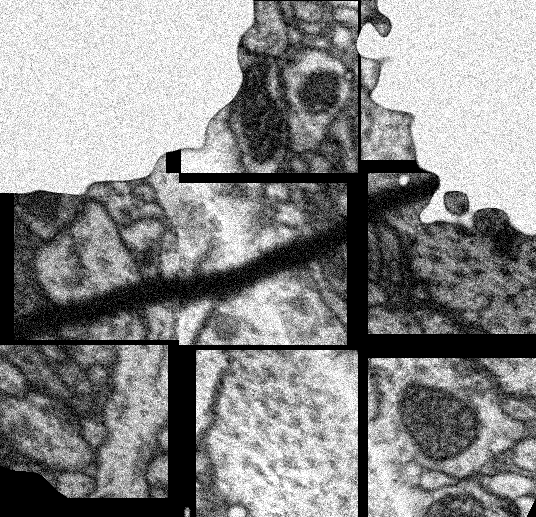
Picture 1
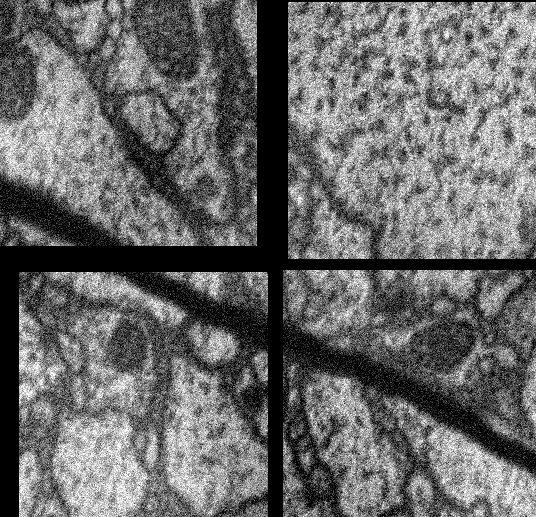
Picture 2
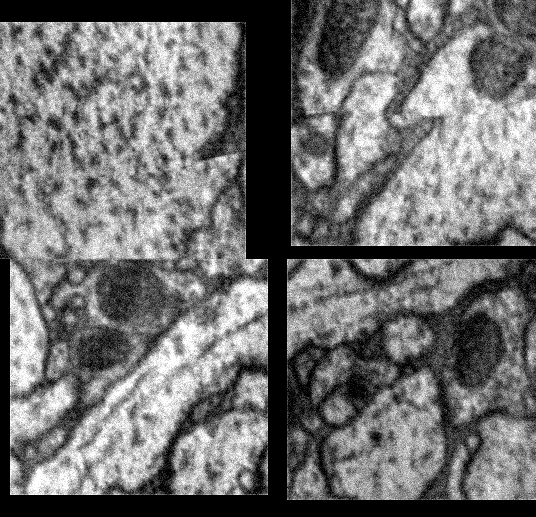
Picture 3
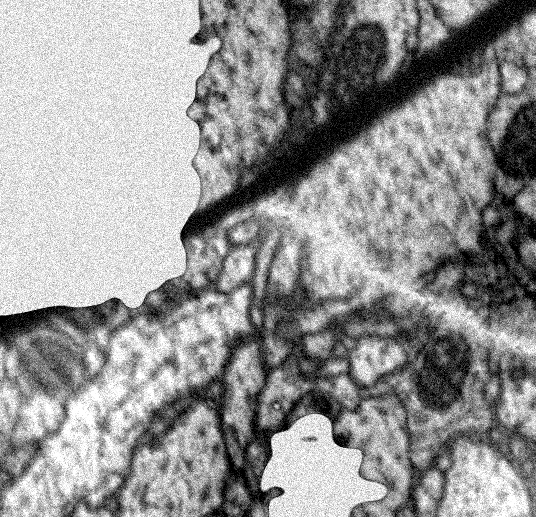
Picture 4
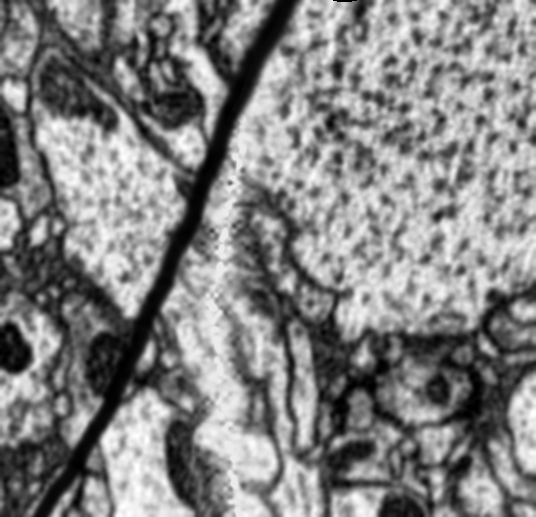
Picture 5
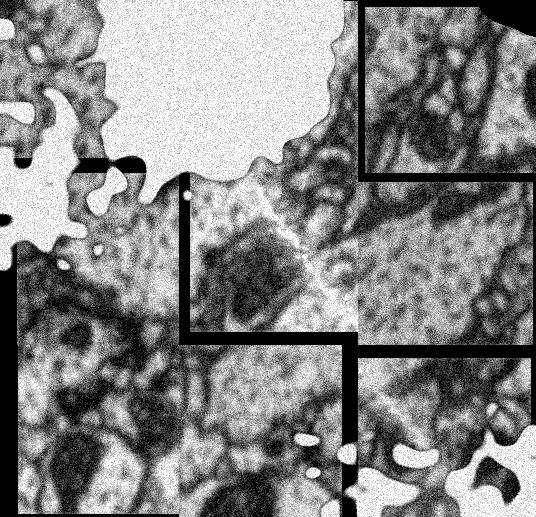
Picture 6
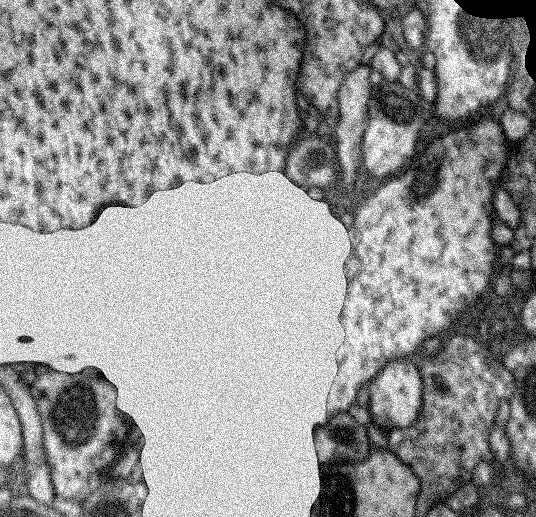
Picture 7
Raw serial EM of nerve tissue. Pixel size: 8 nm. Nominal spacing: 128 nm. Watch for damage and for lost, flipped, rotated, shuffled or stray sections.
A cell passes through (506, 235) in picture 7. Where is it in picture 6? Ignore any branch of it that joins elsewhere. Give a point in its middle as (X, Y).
(484, 306)

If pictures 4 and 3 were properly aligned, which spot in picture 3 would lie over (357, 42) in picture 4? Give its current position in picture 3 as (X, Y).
(348, 5)

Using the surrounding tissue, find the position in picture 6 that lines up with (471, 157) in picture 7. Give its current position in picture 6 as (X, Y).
(481, 221)

